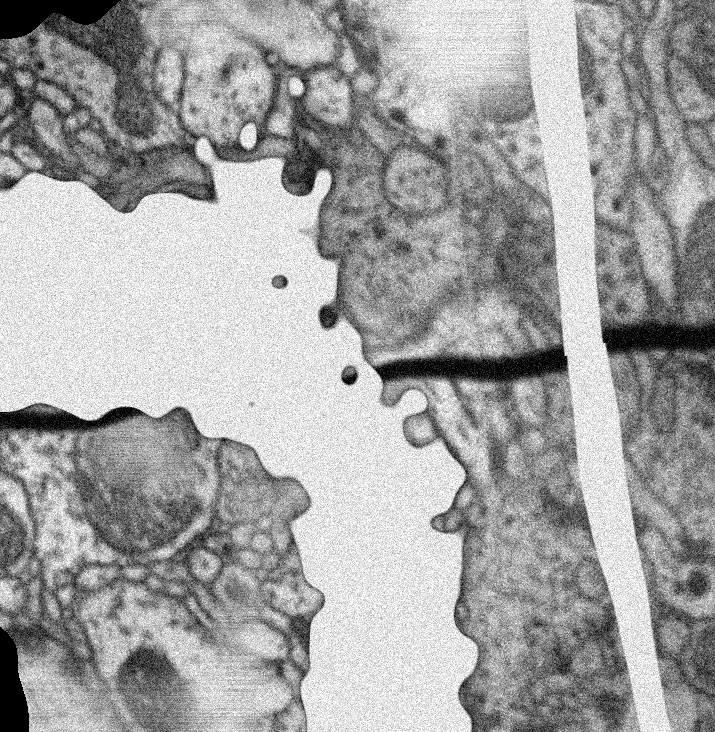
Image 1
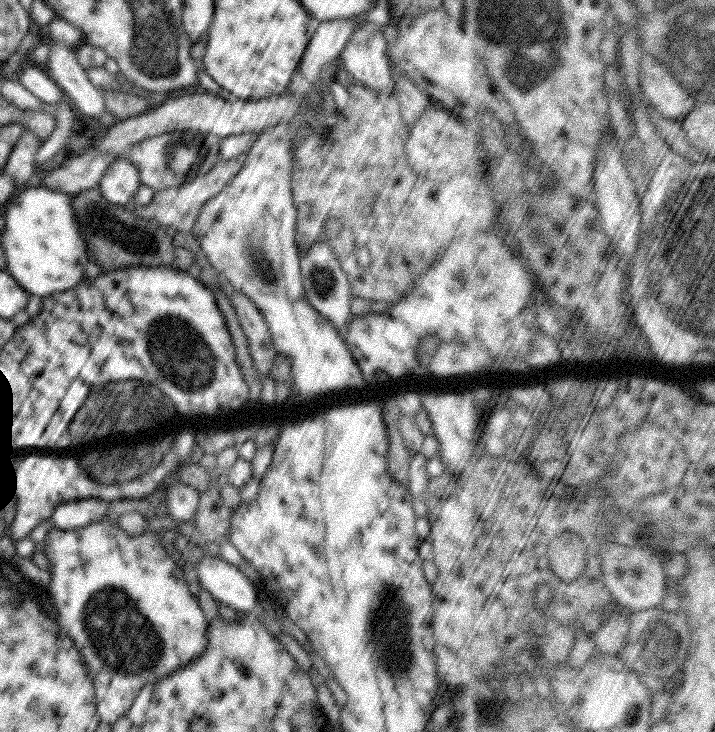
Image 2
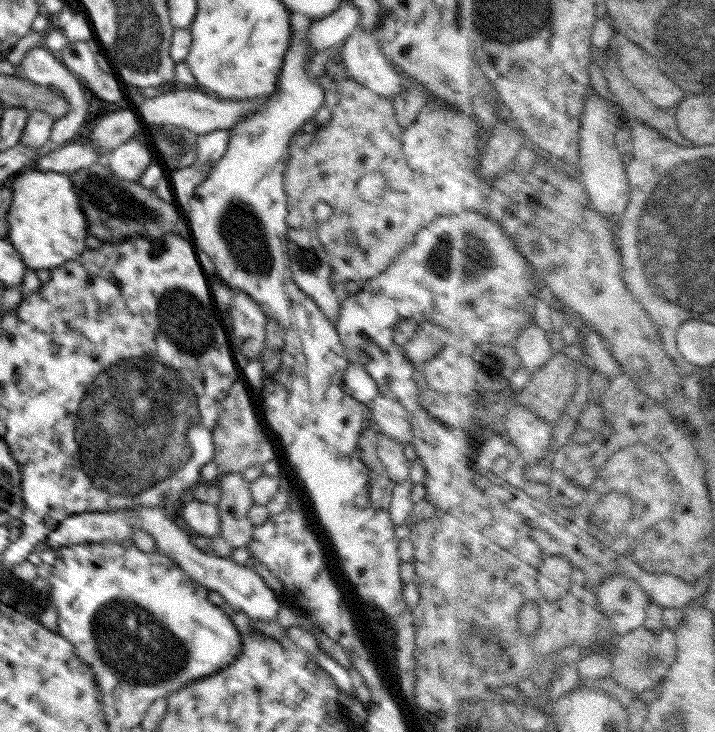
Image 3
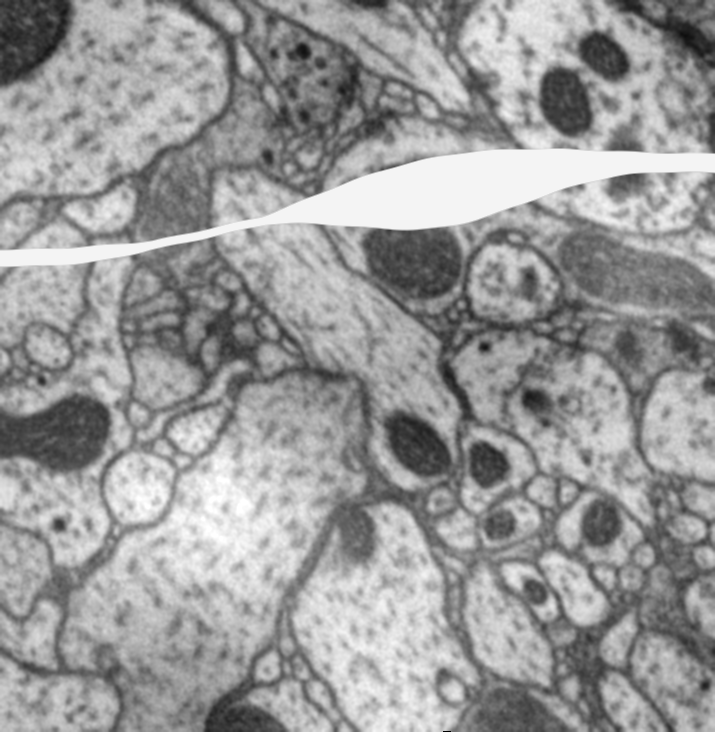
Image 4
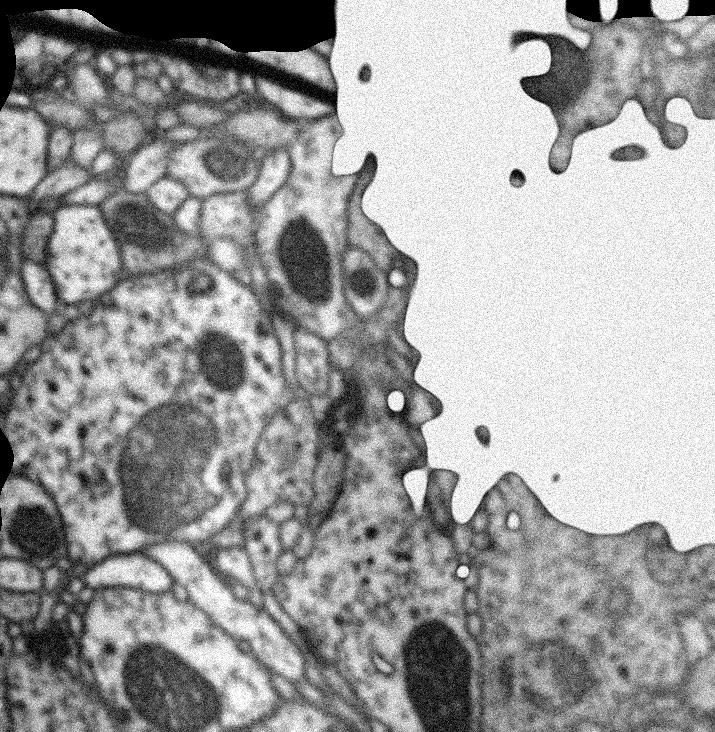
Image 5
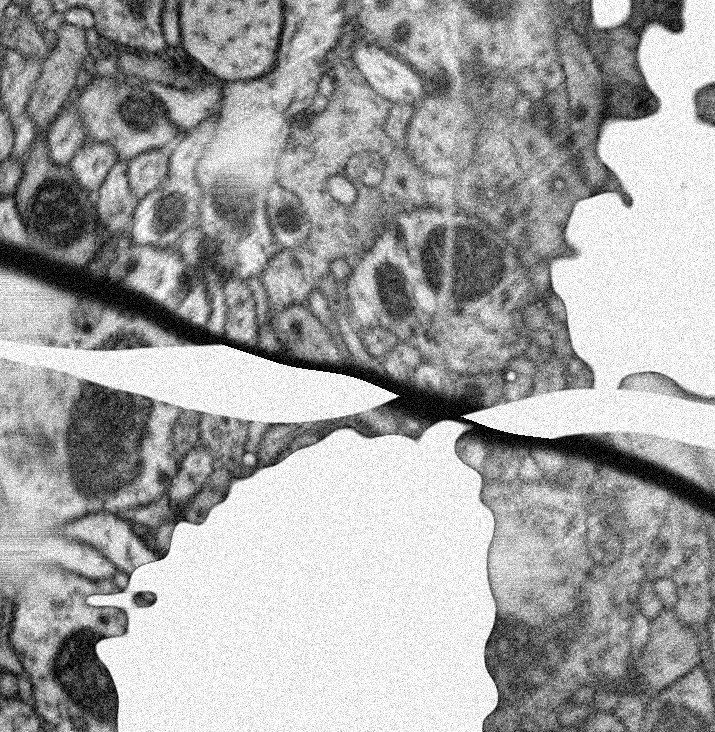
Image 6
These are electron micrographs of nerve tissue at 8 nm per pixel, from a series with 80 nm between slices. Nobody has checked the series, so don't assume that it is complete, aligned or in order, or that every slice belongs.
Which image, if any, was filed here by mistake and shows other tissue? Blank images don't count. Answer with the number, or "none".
4

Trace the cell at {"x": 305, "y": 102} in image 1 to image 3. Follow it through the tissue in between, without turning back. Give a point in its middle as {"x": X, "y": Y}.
{"x": 360, "y": 54}

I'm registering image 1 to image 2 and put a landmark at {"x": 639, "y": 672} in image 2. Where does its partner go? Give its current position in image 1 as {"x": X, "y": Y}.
{"x": 703, "y": 682}

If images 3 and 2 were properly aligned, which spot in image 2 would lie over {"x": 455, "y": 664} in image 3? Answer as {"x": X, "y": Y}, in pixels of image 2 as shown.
{"x": 472, "y": 644}

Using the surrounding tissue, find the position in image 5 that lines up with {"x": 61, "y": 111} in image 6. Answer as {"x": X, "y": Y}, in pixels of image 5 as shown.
{"x": 134, "y": 155}

